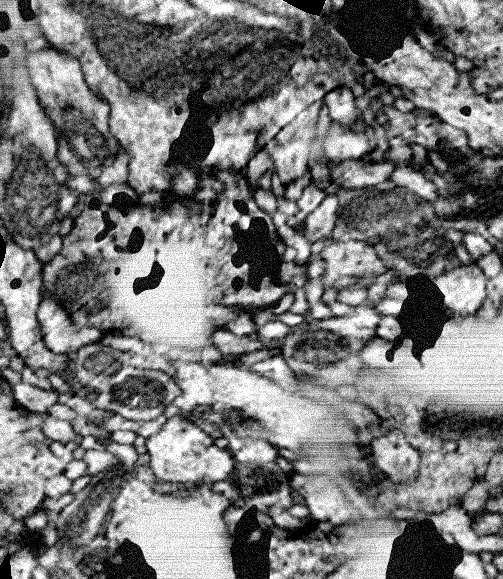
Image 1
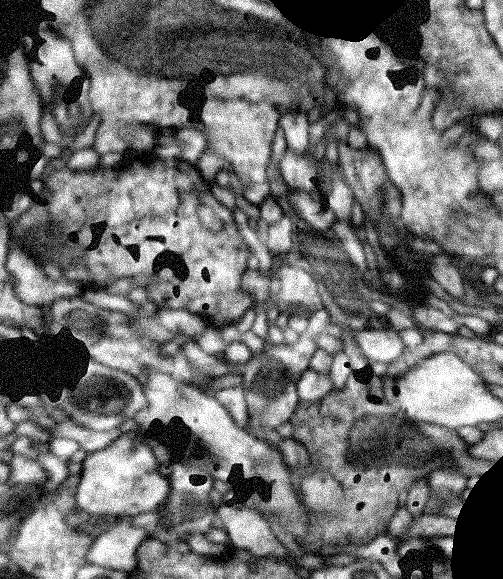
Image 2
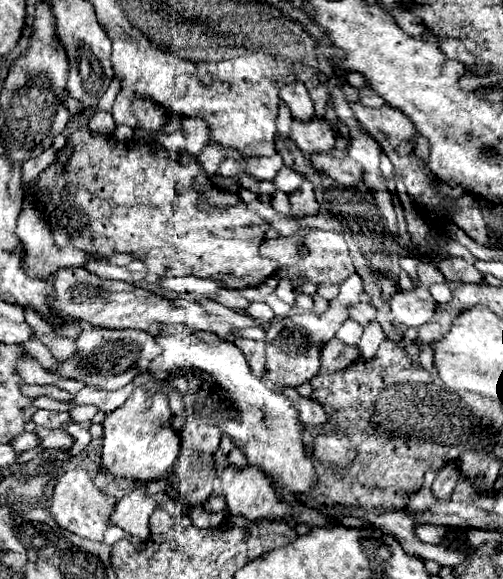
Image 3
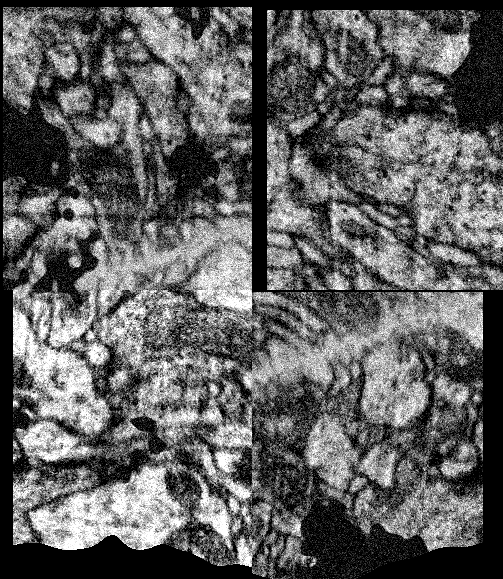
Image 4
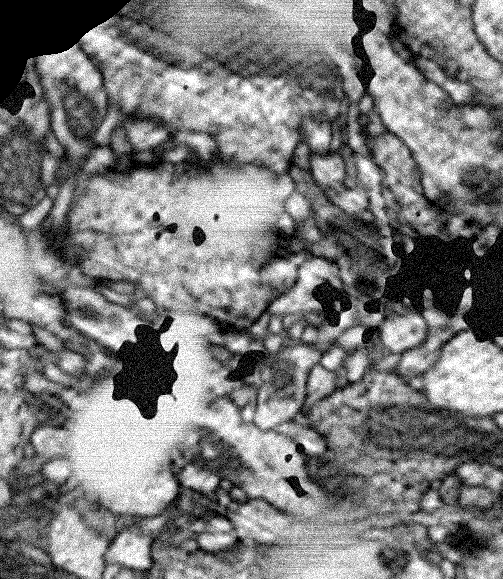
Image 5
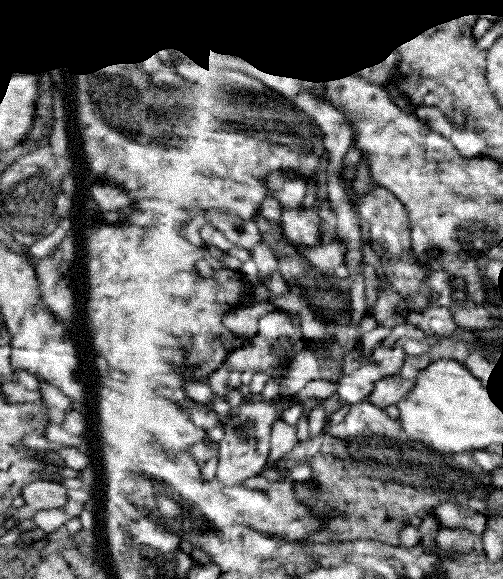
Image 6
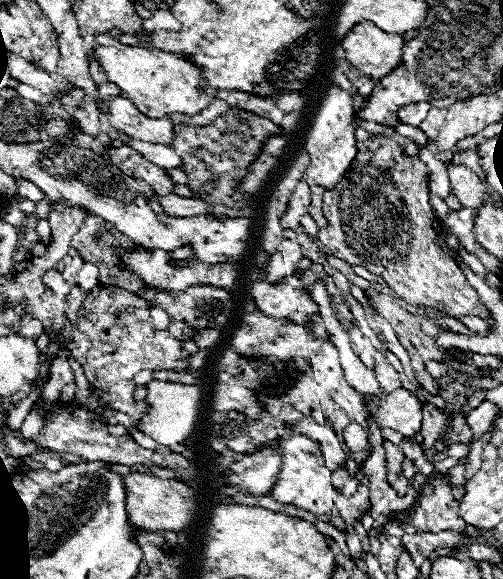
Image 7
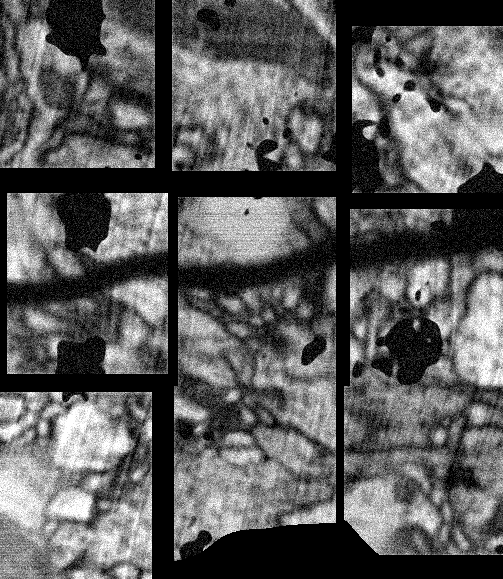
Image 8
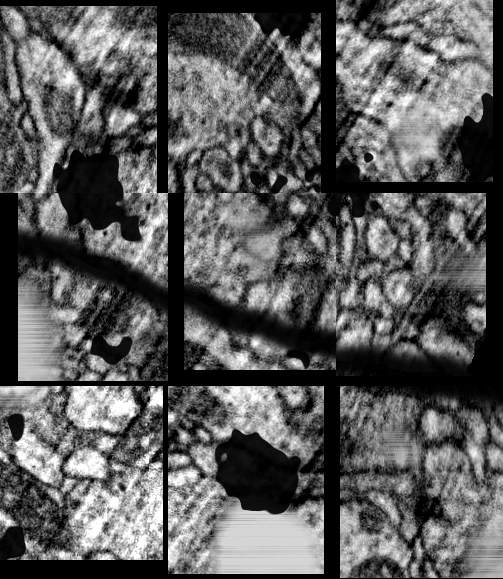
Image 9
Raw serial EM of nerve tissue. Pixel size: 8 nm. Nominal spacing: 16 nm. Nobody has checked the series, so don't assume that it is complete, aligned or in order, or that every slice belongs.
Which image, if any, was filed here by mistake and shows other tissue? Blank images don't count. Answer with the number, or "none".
7

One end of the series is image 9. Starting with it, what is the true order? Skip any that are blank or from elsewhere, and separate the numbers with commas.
9, 8, 6, 5, 4, 3, 2, 1

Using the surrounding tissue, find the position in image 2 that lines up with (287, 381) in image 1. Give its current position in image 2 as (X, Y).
(241, 415)

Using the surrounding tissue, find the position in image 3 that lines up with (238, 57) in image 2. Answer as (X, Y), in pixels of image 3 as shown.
(242, 40)

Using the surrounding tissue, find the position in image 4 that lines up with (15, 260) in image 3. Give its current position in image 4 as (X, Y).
(285, 194)

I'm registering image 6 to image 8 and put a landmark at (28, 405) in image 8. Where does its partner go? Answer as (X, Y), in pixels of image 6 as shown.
(71, 495)

